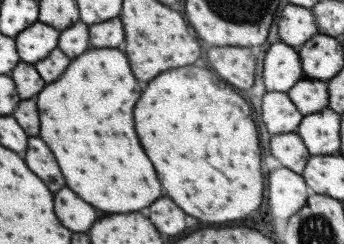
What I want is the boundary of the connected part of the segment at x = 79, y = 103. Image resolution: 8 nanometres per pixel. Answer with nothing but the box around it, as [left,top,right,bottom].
[35,48,161,212]

